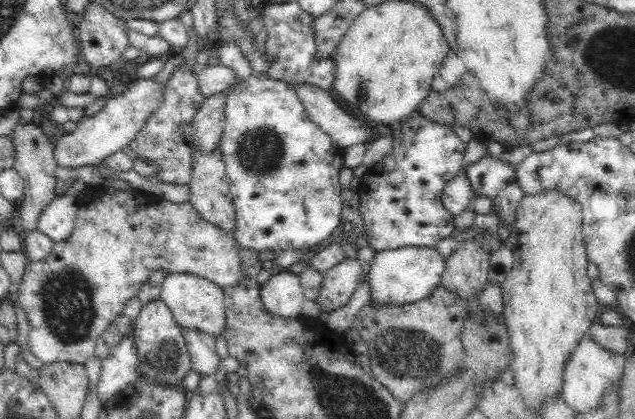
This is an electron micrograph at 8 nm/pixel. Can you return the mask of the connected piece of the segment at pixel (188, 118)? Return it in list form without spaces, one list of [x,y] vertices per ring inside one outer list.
[[[185,60],[174,71],[166,83],[164,89],[164,103],[154,115],[146,119],[142,131],[140,131],[128,147],[132,150],[130,156],[138,154],[144,160],[150,160],[158,168],[158,178],[162,182],[172,182],[175,184],[186,184],[192,176],[193,149],[190,147],[192,141],[192,127],[194,115],[202,106],[205,97],[200,93],[198,73],[187,68]]]

